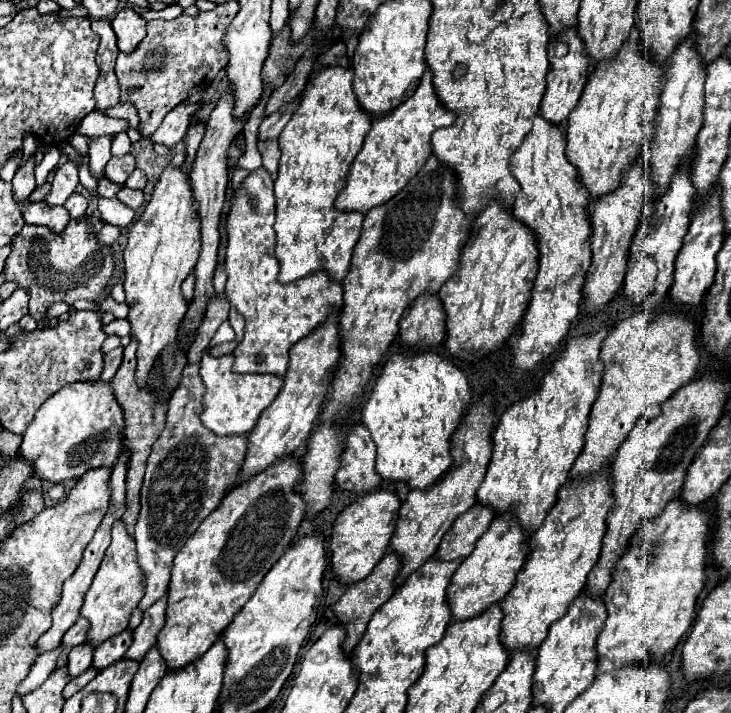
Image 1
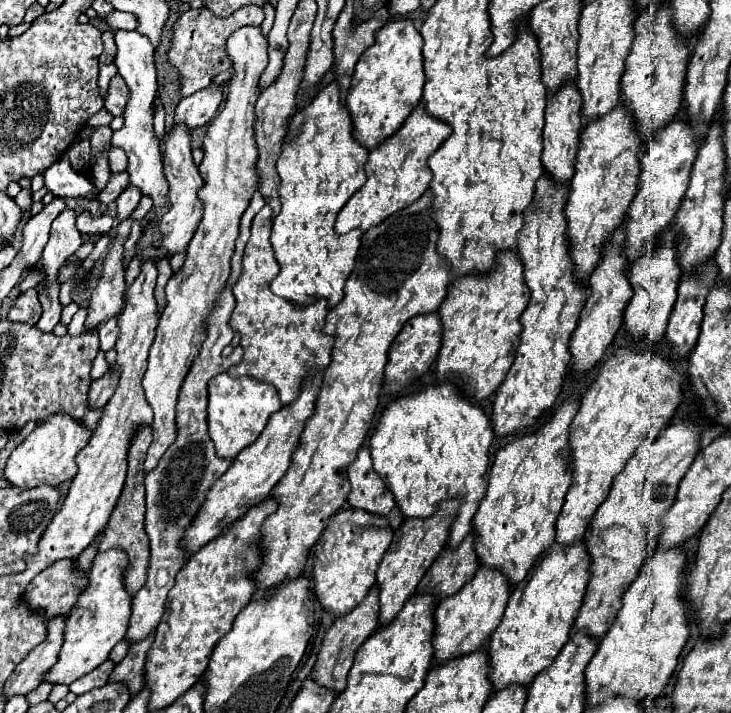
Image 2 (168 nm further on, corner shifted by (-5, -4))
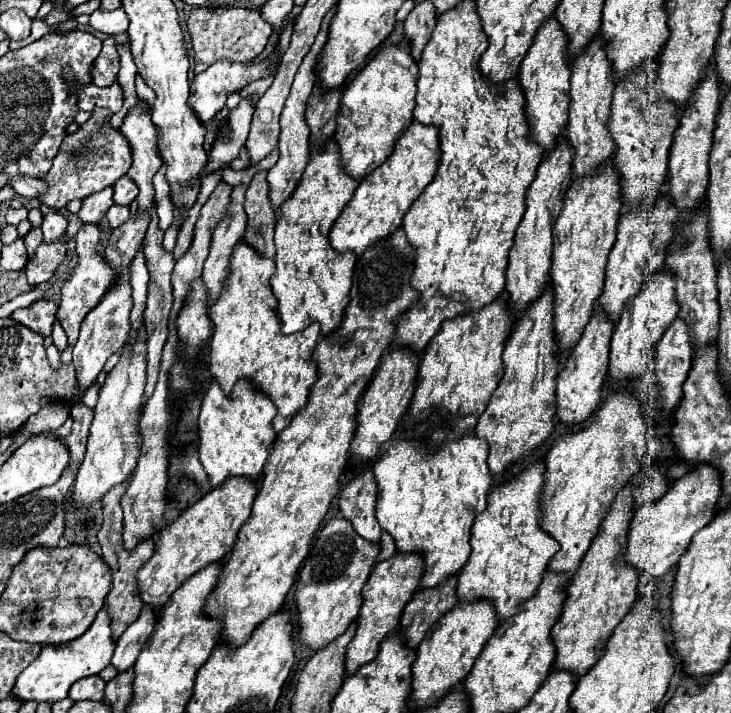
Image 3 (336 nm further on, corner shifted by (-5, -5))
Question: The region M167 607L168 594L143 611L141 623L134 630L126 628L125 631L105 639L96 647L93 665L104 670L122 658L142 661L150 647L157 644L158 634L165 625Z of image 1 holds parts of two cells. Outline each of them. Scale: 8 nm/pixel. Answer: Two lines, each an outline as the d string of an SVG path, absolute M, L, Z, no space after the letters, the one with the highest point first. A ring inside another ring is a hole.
M168 594L143 611L141 623L133 630L133 643L124 654L124 658L142 661L152 645L157 644L158 634L165 625L168 607Z
M125 629L109 639L105 639L94 652L93 665L99 670L112 666L116 661L124 658L124 654L133 643L133 630Z

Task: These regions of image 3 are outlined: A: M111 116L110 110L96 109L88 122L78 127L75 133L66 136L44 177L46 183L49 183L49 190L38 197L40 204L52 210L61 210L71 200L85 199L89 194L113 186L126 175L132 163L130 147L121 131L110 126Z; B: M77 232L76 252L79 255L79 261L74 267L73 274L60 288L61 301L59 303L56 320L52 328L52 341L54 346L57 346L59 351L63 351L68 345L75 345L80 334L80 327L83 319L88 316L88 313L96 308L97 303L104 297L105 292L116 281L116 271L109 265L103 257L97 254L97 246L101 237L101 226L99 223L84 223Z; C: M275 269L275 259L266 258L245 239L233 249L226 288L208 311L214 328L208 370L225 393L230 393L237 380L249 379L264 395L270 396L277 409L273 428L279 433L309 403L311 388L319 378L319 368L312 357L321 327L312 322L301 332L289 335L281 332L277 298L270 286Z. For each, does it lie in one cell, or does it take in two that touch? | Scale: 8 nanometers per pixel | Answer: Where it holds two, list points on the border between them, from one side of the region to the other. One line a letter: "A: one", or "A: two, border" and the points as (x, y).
A: one
B: two, border (56, 319), (64, 329), (68, 344)
C: one

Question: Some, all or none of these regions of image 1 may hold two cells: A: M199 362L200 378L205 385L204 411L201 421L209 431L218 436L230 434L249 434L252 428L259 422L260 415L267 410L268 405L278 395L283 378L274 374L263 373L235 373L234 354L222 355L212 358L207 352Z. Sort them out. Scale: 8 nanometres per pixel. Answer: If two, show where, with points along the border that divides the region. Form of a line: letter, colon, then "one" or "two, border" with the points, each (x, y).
A: one

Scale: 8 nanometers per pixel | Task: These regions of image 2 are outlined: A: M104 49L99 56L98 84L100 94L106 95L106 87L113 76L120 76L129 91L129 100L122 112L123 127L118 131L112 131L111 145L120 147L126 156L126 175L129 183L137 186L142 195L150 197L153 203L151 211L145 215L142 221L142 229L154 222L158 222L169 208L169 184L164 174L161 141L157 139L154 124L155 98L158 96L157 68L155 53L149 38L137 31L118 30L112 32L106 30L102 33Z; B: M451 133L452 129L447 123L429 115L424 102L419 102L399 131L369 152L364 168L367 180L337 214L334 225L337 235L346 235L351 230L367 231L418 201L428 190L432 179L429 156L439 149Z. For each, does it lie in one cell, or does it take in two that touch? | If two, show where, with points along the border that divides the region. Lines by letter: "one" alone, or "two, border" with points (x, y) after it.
A: two, border (114, 32), (113, 45), (115, 50), (113, 52), (113, 66), (118, 75)
B: one

